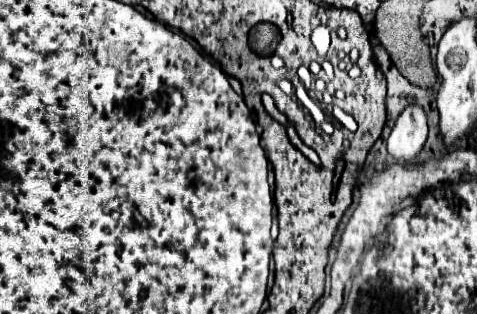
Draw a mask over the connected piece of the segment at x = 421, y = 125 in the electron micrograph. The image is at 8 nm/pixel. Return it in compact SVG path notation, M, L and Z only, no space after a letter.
M416 103L408 105L394 123L388 137L388 153L398 161L412 161L428 137L428 117Z

